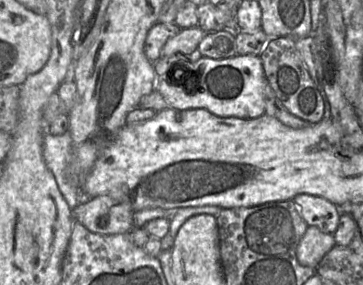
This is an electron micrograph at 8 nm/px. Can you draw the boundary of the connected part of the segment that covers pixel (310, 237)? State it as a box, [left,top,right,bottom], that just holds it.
[297,226,336,269]

